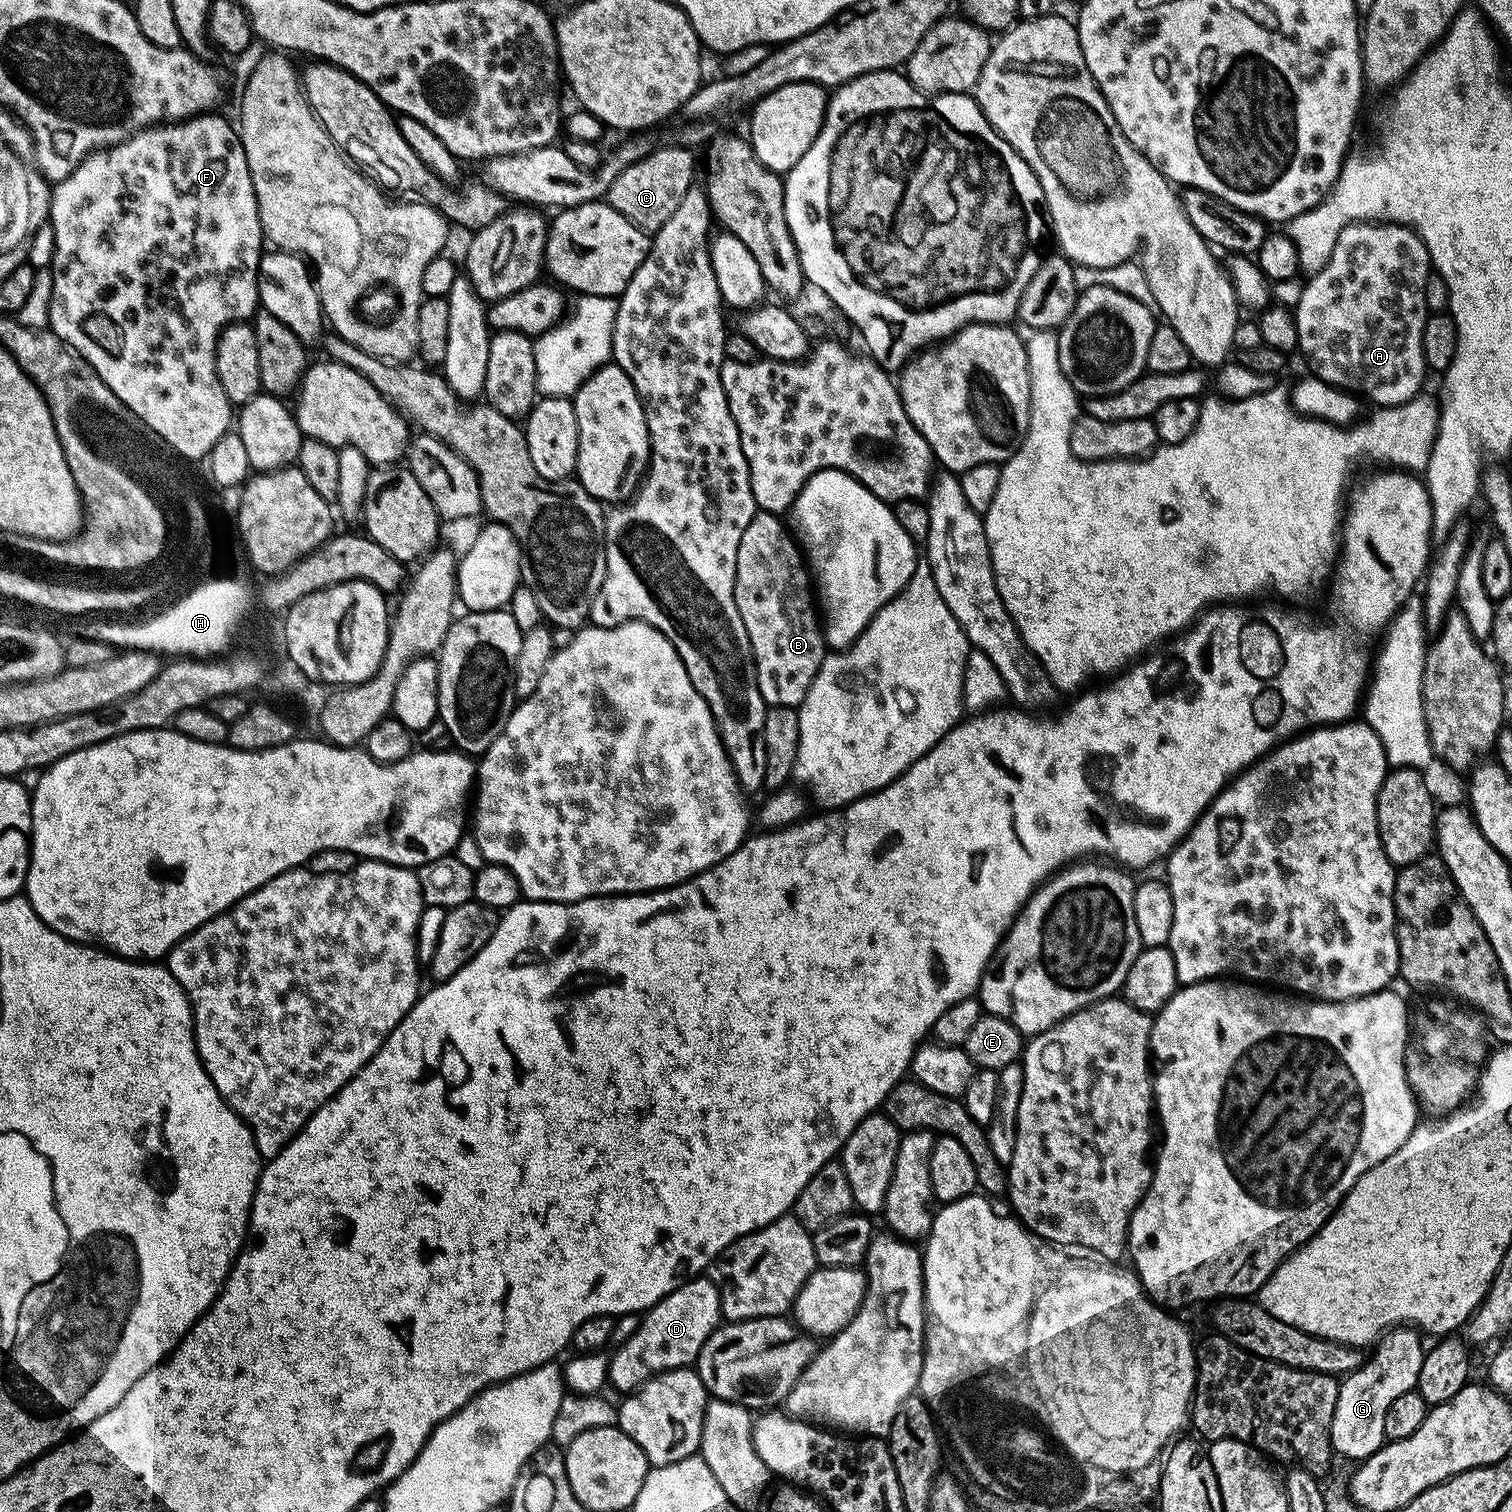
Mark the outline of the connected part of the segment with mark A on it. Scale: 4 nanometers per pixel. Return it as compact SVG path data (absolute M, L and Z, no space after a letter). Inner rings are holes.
M1357 222L1348 224L1342 234L1338 234L1338 242L1334 242L1334 250L1321 272L1315 273L1312 280L1300 292L1300 301L1294 307L1296 329L1298 330L1298 352L1304 355L1308 363L1307 371L1317 376L1322 382L1333 384L1335 388L1342 388L1351 392L1365 401L1373 400L1373 405L1389 408L1395 404L1401 404L1421 395L1424 384L1424 372L1426 365L1422 354L1422 330L1428 321L1429 311L1426 306L1426 278L1430 274L1430 261L1428 251L1417 232L1409 228L1407 224L1394 224L1391 222Z

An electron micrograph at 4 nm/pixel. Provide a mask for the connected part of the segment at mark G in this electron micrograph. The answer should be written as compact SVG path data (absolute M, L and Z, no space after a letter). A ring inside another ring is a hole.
M1412 1326L1385 1332L1371 1349L1372 1356L1370 1352L1370 1358L1365 1359L1363 1366L1340 1380L1338 1406L1334 1406L1334 1422L1330 1422L1330 1442L1337 1457L1363 1462L1384 1447L1386 1410L1390 1410L1390 1402L1394 1402L1394 1398L1415 1389L1418 1374L1422 1371L1426 1344L1420 1341L1419 1335L1421 1333Z

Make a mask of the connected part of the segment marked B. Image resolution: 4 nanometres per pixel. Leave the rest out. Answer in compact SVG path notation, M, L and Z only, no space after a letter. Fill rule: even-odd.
M757 511L738 542L734 602L750 638L765 705L799 709L826 655L824 630L805 553L775 512Z

